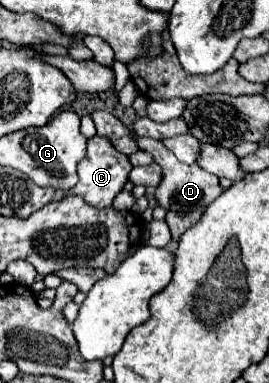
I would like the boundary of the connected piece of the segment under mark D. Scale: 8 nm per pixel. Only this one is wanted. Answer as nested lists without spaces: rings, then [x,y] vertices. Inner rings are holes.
[[[137,137],[137,143],[141,145],[143,151],[153,155],[155,163],[159,163],[163,167],[163,181],[157,187],[155,197],[157,197],[157,203],[167,209],[165,221],[167,221],[167,225],[171,229],[173,243],[179,243],[179,239],[185,233],[185,229],[189,229],[191,225],[201,221],[203,211],[207,209],[207,205],[211,205],[211,201],[215,201],[223,193],[223,189],[219,185],[219,179],[213,177],[211,173],[207,173],[205,169],[201,169],[199,165],[179,163],[173,157],[173,153],[169,153],[169,149],[165,149],[165,145],[161,141],[153,141],[149,137]]]

